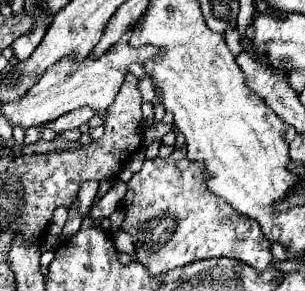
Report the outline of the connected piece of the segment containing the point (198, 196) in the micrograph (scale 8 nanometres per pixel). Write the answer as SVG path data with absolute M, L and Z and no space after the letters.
M176 149L168 159L146 159L144 167L128 181L128 193L124 197L126 219L122 223L122 229L134 237L136 257L142 265L148 267L152 275L210 257L232 257L252 265L258 271L272 267L274 257L270 253L270 241L264 237L258 221L242 217L222 197L216 197L208 189L206 179L208 173L204 171L204 165L200 165L200 161L180 157Z

